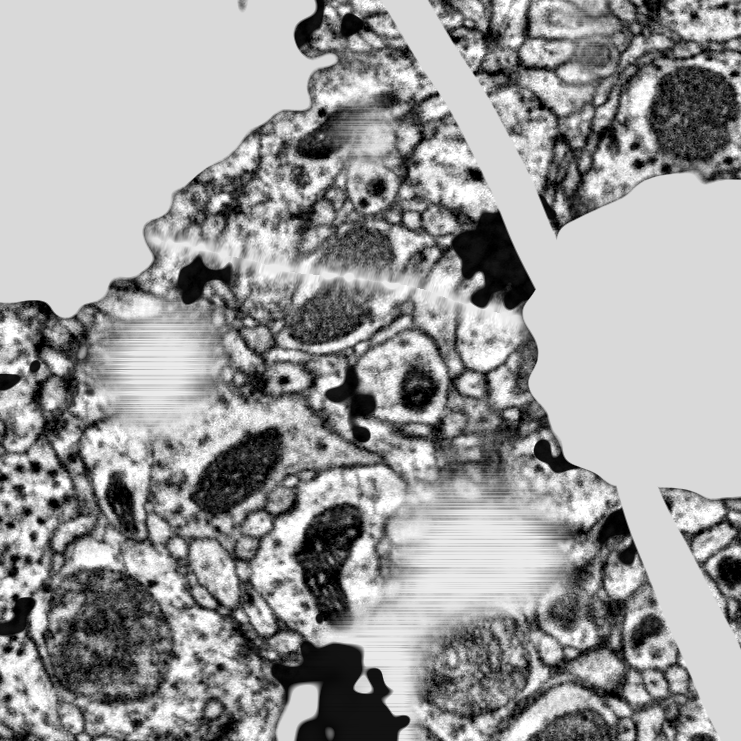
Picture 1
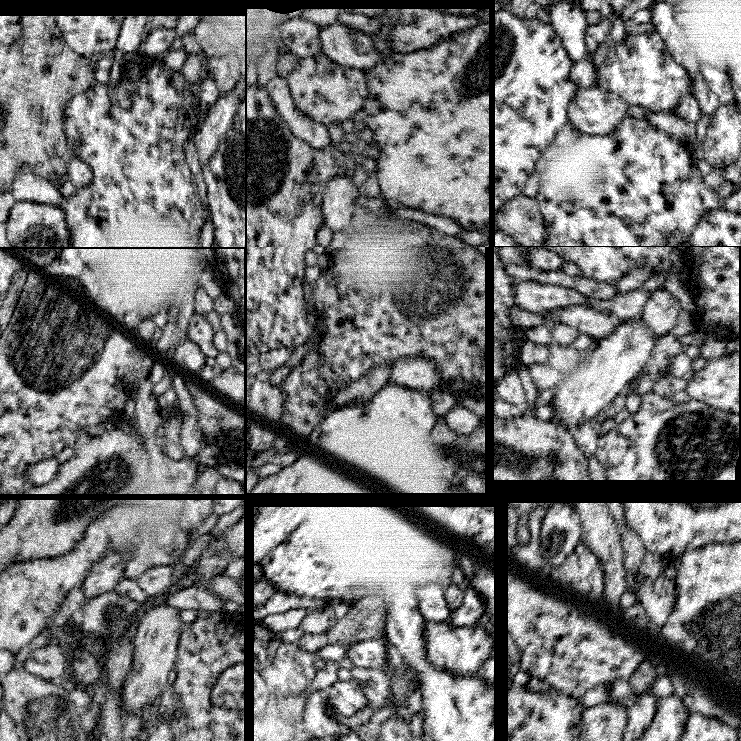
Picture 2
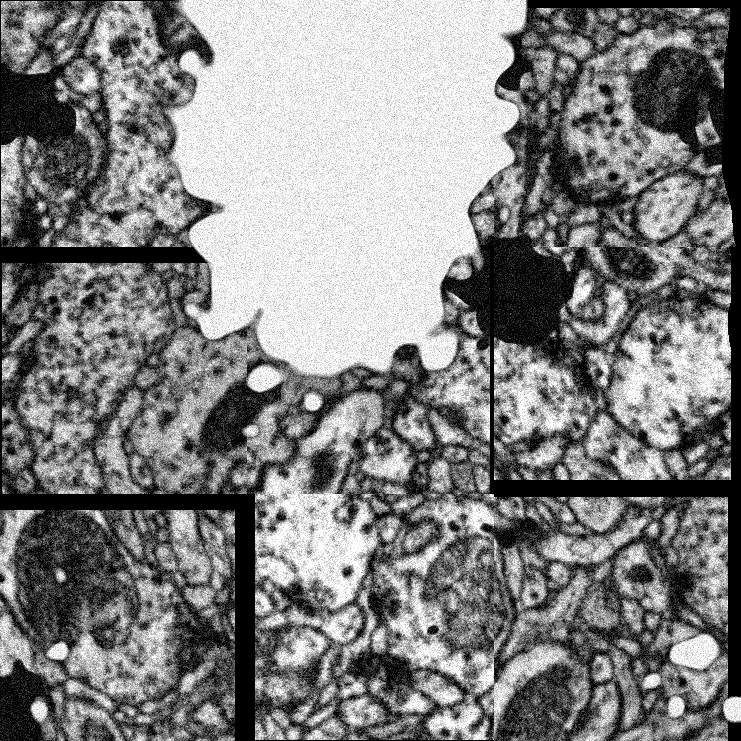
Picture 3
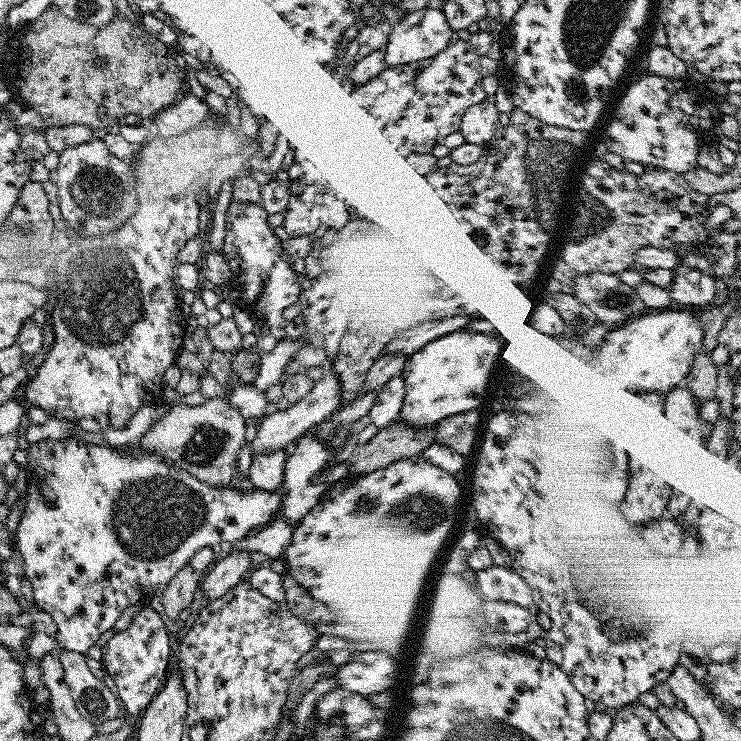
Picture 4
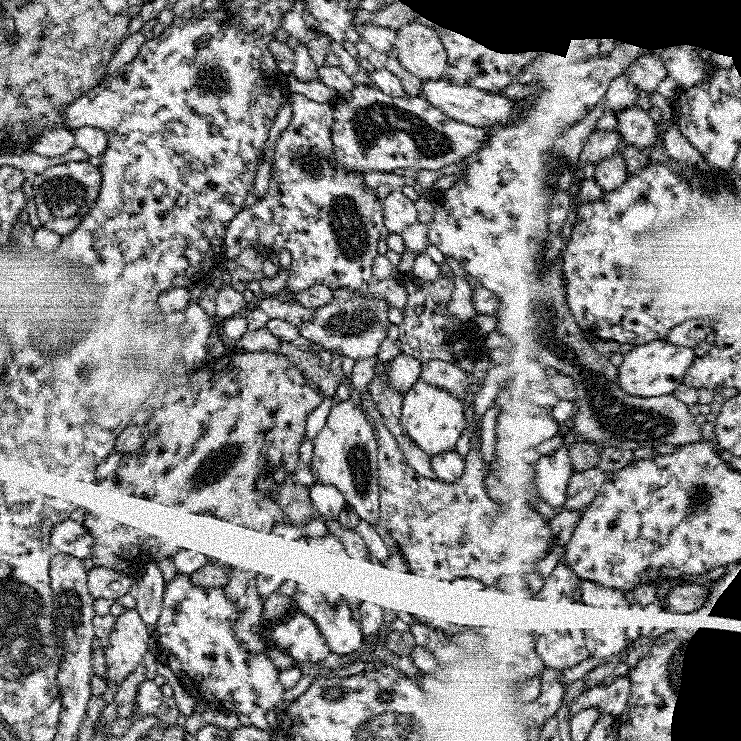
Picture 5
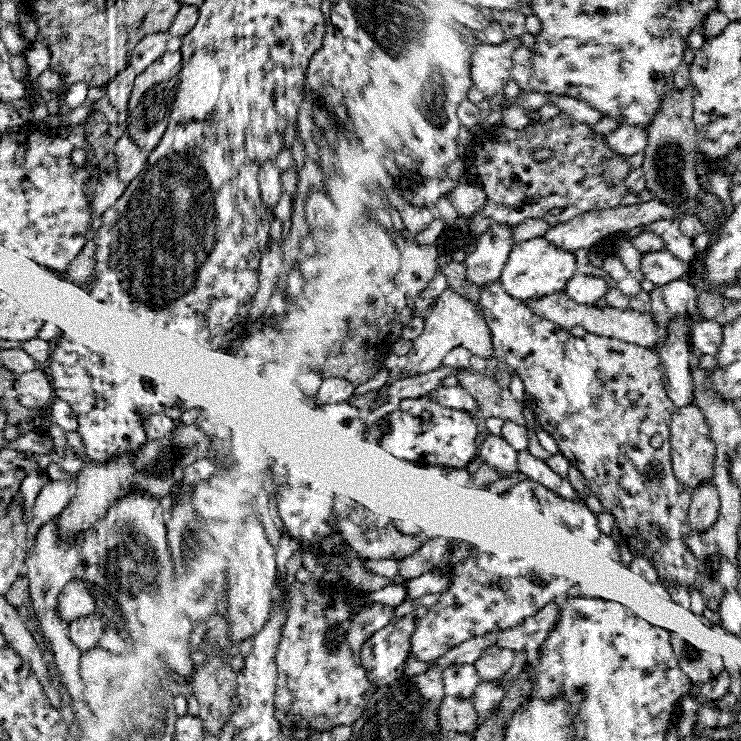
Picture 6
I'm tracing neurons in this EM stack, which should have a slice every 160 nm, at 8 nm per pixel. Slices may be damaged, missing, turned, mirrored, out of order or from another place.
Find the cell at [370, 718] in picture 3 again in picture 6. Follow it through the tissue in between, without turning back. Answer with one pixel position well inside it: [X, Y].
[458, 714]

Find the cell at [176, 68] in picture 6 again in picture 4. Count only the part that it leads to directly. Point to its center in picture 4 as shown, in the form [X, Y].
[97, 192]

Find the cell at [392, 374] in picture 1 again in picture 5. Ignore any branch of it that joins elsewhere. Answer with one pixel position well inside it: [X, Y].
[347, 455]

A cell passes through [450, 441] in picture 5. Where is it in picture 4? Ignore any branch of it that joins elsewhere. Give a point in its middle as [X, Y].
[455, 373]

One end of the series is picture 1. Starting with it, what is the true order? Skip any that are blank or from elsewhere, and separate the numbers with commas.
1, 3, 5, 6, 2, 4

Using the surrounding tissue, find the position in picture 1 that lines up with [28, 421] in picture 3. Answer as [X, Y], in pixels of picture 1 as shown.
[46, 473]

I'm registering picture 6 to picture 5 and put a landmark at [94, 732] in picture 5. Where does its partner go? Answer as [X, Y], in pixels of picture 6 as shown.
[239, 657]

